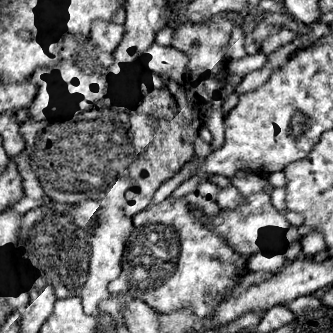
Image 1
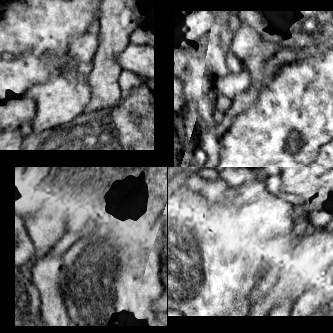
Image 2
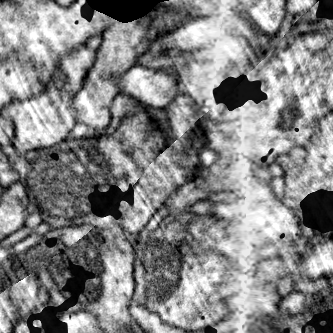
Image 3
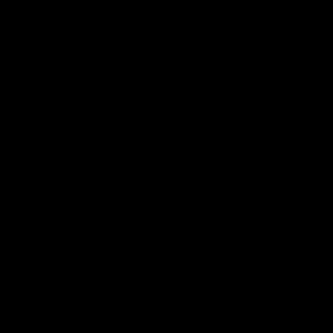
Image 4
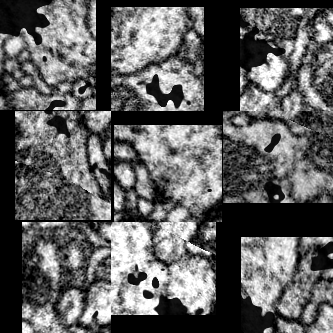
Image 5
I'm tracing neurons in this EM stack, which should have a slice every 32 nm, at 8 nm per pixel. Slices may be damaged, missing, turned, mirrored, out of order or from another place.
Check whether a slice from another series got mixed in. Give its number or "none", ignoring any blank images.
none

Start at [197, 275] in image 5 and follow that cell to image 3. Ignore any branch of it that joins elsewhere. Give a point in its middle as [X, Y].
[40, 122]

